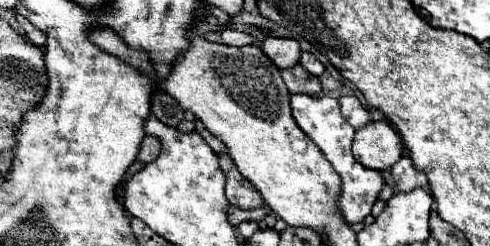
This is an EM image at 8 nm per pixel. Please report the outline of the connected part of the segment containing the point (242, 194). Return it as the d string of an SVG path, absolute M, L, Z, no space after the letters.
M220 155L220 165L226 175L226 197L234 207L256 209L264 205L258 189L254 189L254 185L250 185L250 181L246 181L242 173L238 173L234 161L228 155Z

